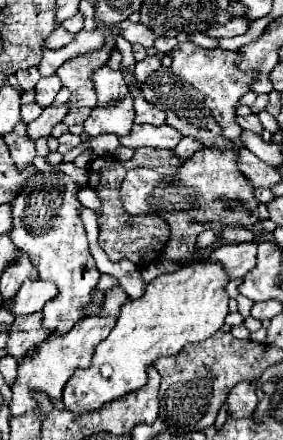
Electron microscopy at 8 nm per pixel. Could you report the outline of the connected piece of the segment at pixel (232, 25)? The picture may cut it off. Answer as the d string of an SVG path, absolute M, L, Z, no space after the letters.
M232 19L226 25L214 25L206 31L208 37L236 37L250 29L250 19Z

